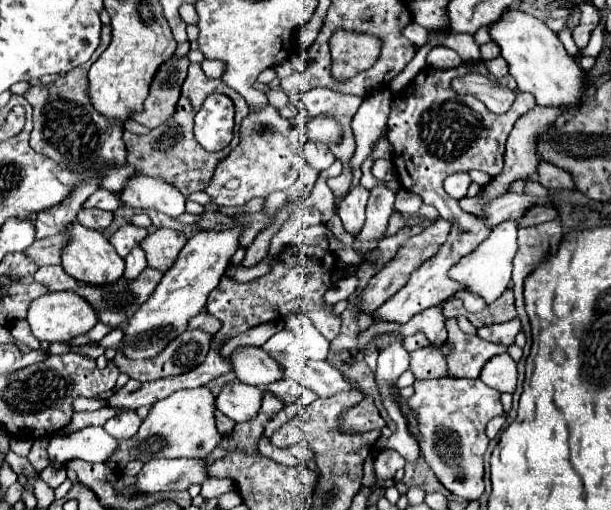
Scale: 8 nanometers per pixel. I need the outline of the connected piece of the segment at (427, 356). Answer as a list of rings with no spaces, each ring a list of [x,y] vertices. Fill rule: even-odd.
[[[423,346],[411,352],[409,370],[415,374],[417,380],[447,376],[447,364],[437,346]]]

